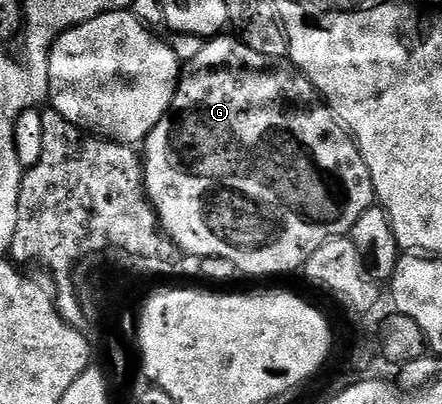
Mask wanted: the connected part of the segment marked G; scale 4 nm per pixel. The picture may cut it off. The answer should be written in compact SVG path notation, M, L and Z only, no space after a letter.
M218 35L206 40L203 51L195 59L184 62L181 76L177 79L177 90L168 111L149 132L143 142L143 164L145 167L145 195L152 203L157 219L169 238L176 243L186 258L222 257L235 263L238 274L250 273L253 277L269 277L272 273L293 273L300 270L327 243L329 237L346 236L363 215L374 204L375 194L371 183L371 171L359 151L353 134L338 121L332 109L325 104L317 88L303 76L301 70L288 59L259 55L251 51L233 35Z

